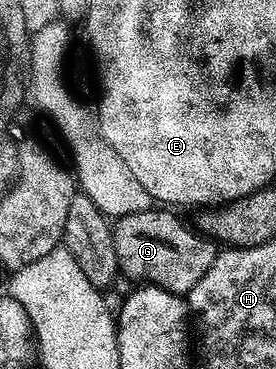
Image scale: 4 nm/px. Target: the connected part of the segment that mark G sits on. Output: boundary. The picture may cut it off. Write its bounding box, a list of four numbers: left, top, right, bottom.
[112,206,216,294]

